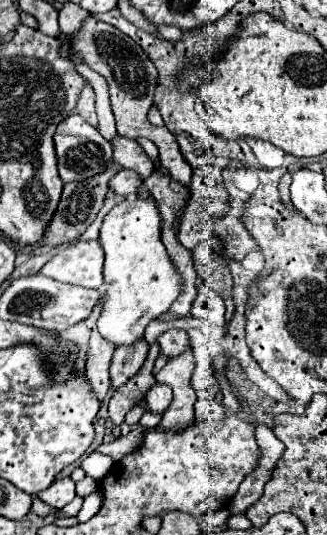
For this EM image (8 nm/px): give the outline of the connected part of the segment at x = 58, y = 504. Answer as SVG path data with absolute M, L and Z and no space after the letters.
M63 477L57 479L55 483L51 483L45 491L37 493L47 505L55 507L55 509L63 509L67 503L71 503L75 499L75 481L71 477Z

